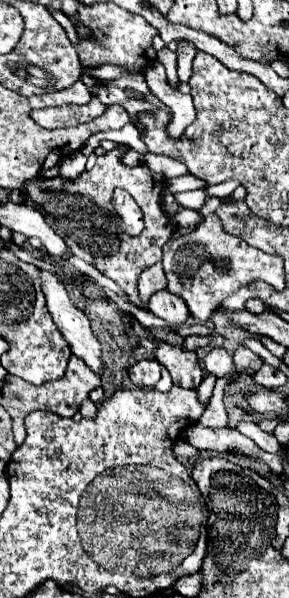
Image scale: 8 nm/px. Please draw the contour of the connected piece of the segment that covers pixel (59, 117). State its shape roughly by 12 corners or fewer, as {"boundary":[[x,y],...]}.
{"boundary":[[93,98],[85,106],[47,106],[31,118],[48,130],[78,126],[105,112]]}

